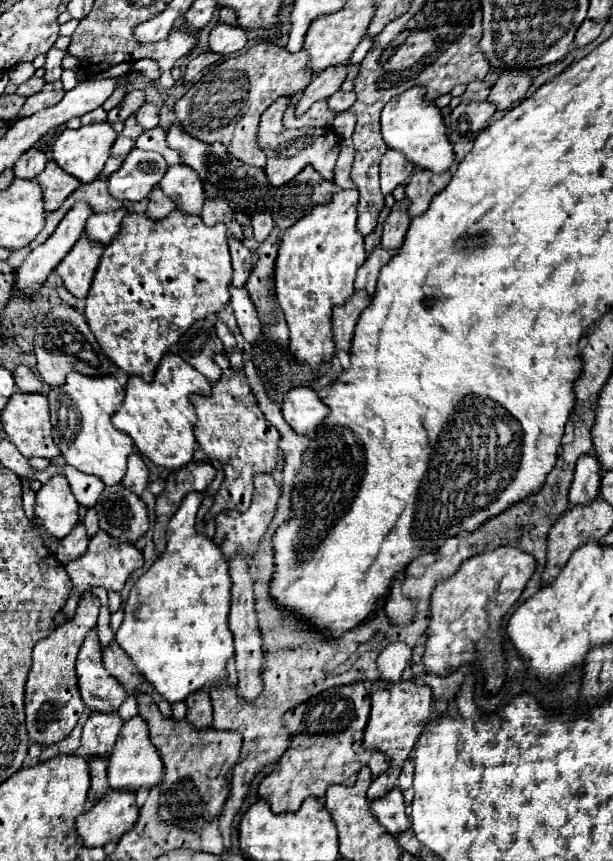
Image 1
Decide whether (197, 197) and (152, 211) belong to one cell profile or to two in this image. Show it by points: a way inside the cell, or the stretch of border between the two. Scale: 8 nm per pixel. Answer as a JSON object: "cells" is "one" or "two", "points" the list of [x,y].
{"cells":"two","points":[[158,187],[161,188],[161,191],[163,191],[163,193],[167,194],[167,197],[171,198],[171,201],[175,202],[176,210]]}

